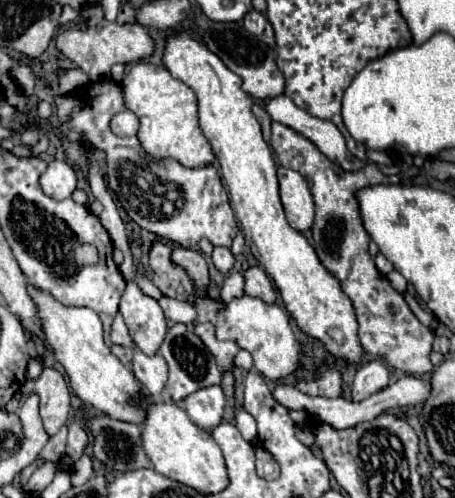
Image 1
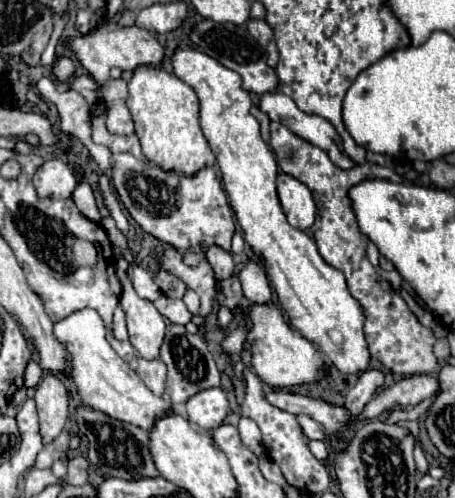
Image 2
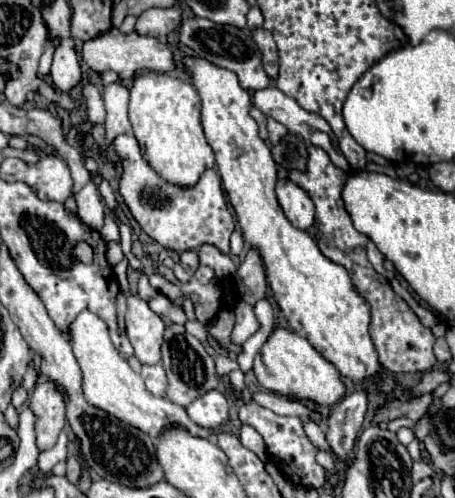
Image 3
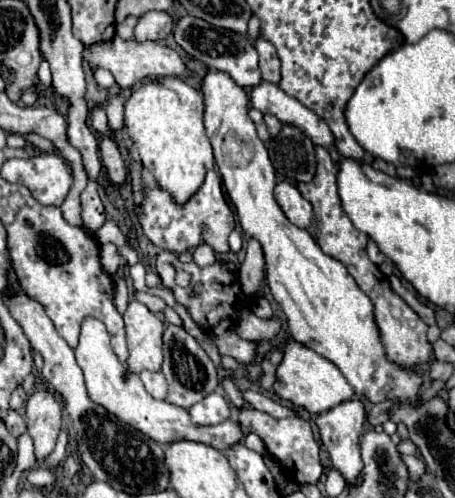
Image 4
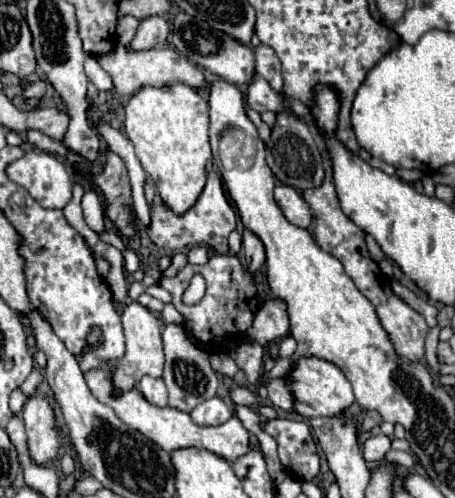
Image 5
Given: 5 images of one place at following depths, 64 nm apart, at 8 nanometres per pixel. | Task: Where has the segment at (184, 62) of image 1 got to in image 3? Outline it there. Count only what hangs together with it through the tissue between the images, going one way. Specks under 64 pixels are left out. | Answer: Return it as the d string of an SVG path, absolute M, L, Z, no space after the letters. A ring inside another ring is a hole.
M184 56L182 66L202 100L202 128L216 154L222 186L236 212L244 240L260 252L268 284L288 326L330 360L342 376L356 382L376 376L380 362L368 334L370 306L352 288L346 268L330 262L318 250L314 238L294 228L284 216L274 192L278 178L276 164L270 148L258 136L256 120L250 116L250 94L240 86L232 70L220 68L200 56Z

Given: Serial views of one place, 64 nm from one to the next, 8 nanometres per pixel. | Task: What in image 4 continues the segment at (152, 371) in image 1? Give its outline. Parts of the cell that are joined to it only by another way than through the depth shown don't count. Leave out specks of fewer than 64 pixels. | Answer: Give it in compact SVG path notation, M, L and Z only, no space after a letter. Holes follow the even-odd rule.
M142 372L140 378L142 378L142 382L144 382L148 394L152 394L154 398L160 398L160 400L166 398L168 384L166 384L162 372Z

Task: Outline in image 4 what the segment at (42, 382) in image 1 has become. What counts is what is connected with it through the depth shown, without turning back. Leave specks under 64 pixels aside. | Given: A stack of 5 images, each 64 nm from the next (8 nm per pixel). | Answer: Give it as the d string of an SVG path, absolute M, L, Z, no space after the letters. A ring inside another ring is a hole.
M38 388L28 398L24 416L28 422L28 432L34 440L36 458L42 462L54 450L58 432L62 428L62 402L46 388Z

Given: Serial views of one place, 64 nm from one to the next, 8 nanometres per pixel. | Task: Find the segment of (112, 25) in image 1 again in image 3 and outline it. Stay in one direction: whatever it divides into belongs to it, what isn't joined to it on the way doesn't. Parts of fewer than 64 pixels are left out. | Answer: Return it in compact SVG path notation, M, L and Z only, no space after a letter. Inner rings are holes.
M110 28L108 32L102 32L100 36L86 40L82 46L82 60L98 74L104 74L108 70L116 70L122 80L130 80L130 78L134 78L134 74L146 72L146 70L168 72L174 68L172 50L166 44L162 44L158 38L140 36L136 30L130 34L124 34L118 28Z

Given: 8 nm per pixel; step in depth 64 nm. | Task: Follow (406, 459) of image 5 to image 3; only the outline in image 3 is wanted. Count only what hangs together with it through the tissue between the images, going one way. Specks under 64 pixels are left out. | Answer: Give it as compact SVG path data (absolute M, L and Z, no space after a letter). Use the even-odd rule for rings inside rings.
M414 462L412 466L412 478L414 482L418 482L420 478L431 477L434 475L434 471L431 466L428 466L426 462Z

